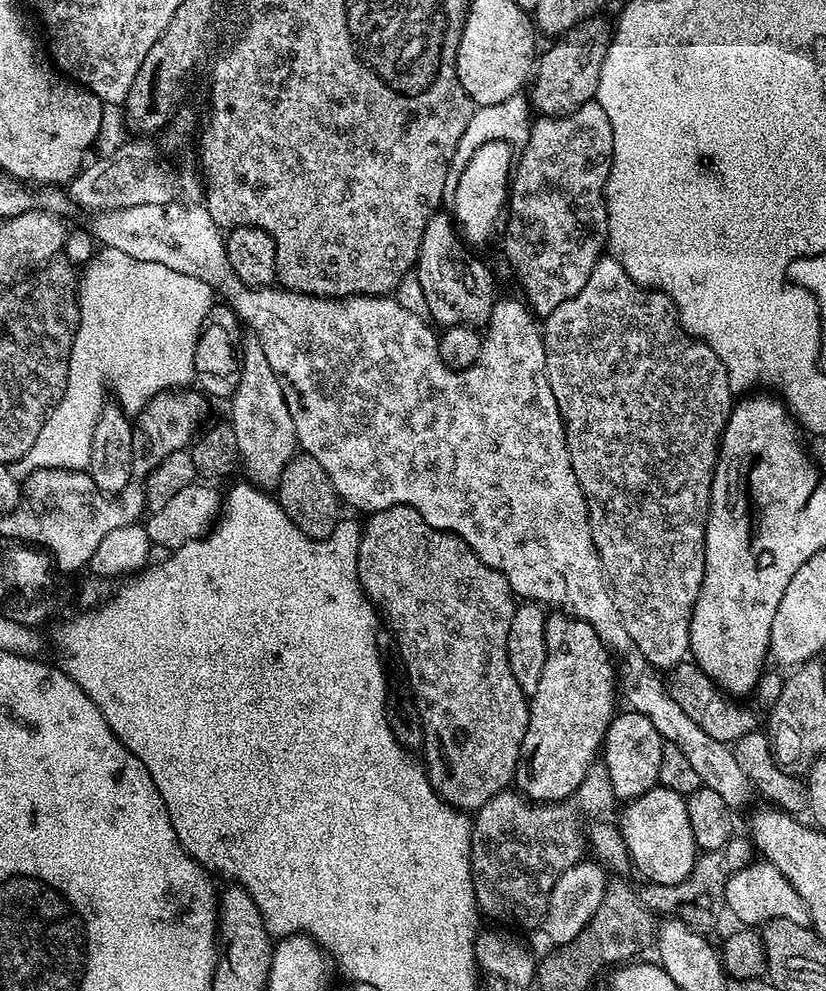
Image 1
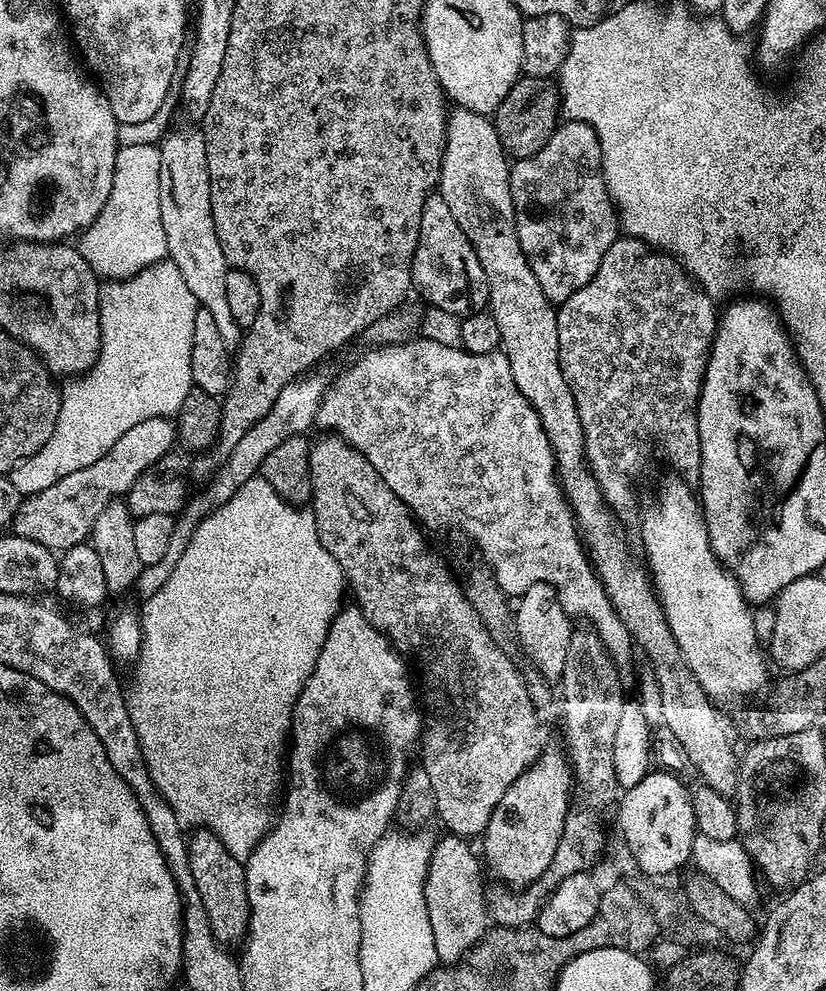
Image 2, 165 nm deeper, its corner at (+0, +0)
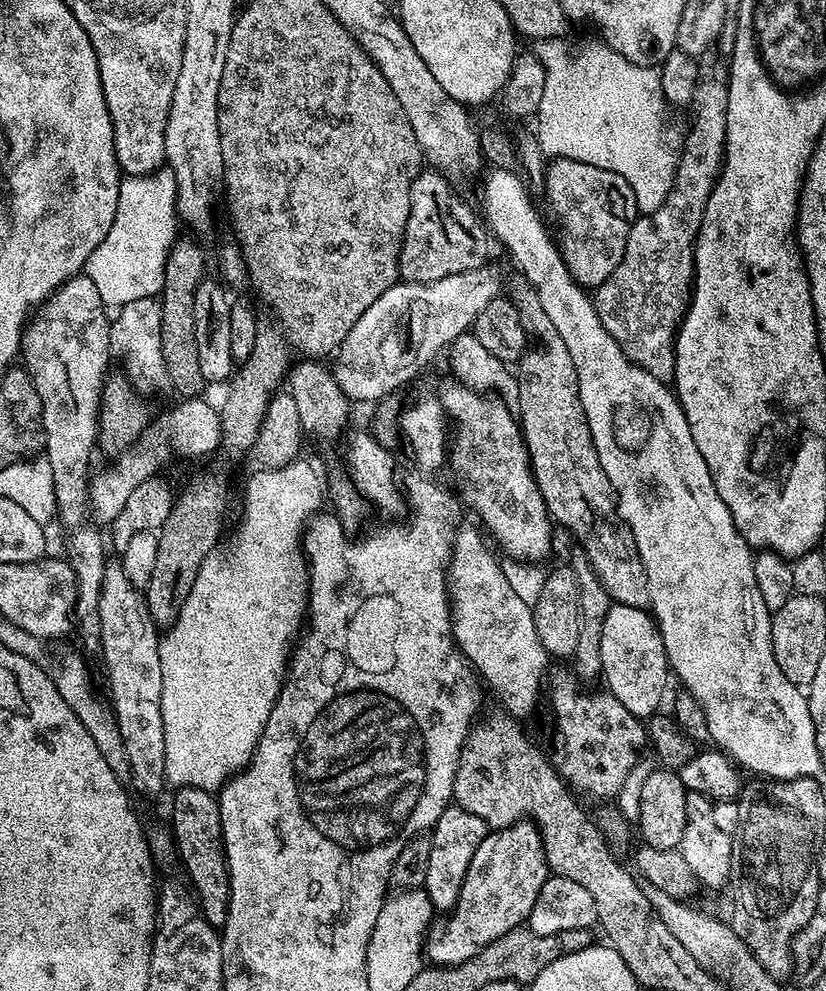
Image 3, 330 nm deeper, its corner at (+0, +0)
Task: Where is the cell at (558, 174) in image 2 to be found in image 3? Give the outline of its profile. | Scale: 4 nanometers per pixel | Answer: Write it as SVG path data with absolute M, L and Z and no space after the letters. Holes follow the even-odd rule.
M553 159L543 173L543 180L548 204L556 211L564 231L562 255L569 274L581 288L595 290L614 274L618 262L622 262L626 238L638 215L634 190L630 190L630 182L626 182L622 174L590 166L581 160Z

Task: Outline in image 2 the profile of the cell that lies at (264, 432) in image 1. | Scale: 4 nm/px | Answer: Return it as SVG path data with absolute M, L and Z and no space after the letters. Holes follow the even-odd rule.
M169 131L160 140L161 169L158 171L159 201L162 227L166 236L167 257L178 266L186 286L195 296L197 305L208 310L217 323L218 334L229 352L235 351L243 340L241 329L231 317L226 297L228 260L214 227L210 210L210 170L206 170L206 146L203 135L196 132Z

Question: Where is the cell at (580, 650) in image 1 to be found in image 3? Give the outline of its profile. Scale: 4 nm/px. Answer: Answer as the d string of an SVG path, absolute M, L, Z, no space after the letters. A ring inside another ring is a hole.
M523 819L509 828L489 831L488 837L478 846L478 850L474 850L474 858L470 858L470 866L466 870L460 896L456 900L455 908L451 909L449 916L452 917L449 918L448 925L440 932L440 941L427 945L427 959L429 956L432 959L429 961L436 966L461 964L466 958L476 954L480 948L494 942L494 938L502 938L502 934L521 927L527 921L530 910L549 875L550 869L546 862L542 838L535 824Z

